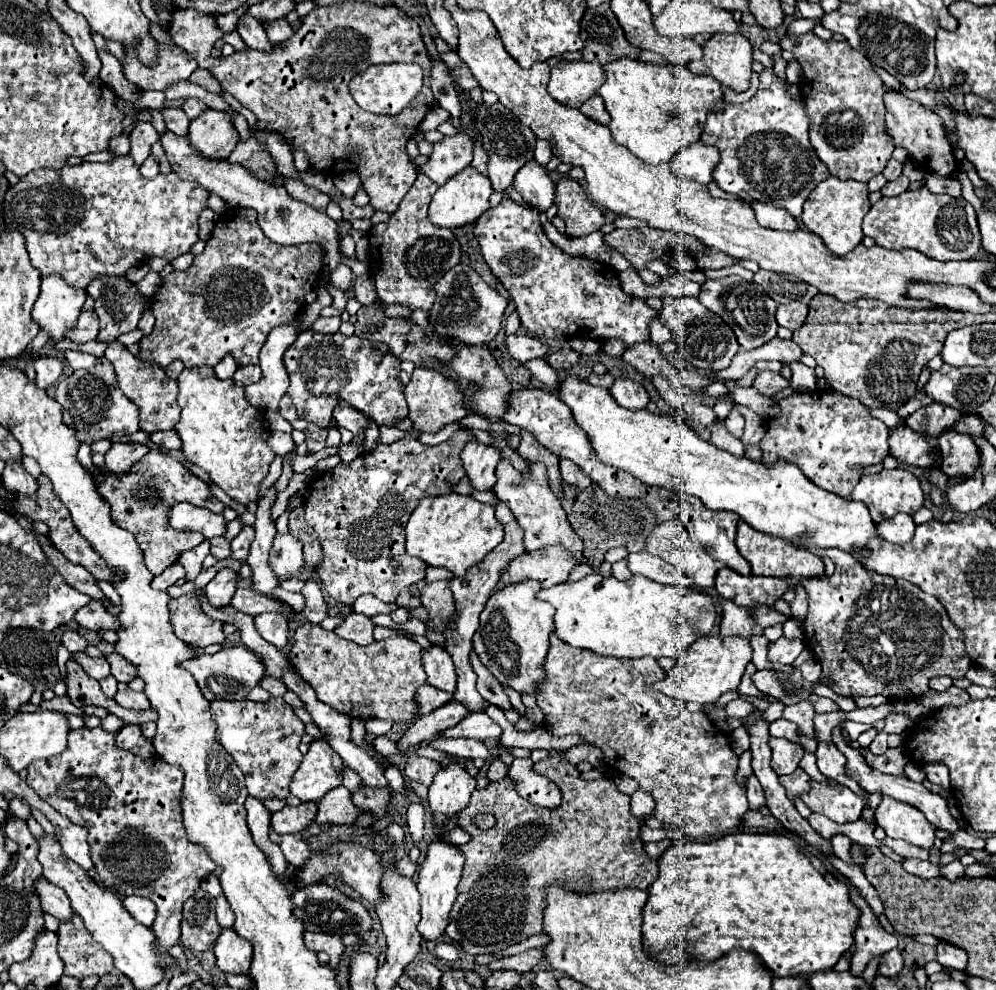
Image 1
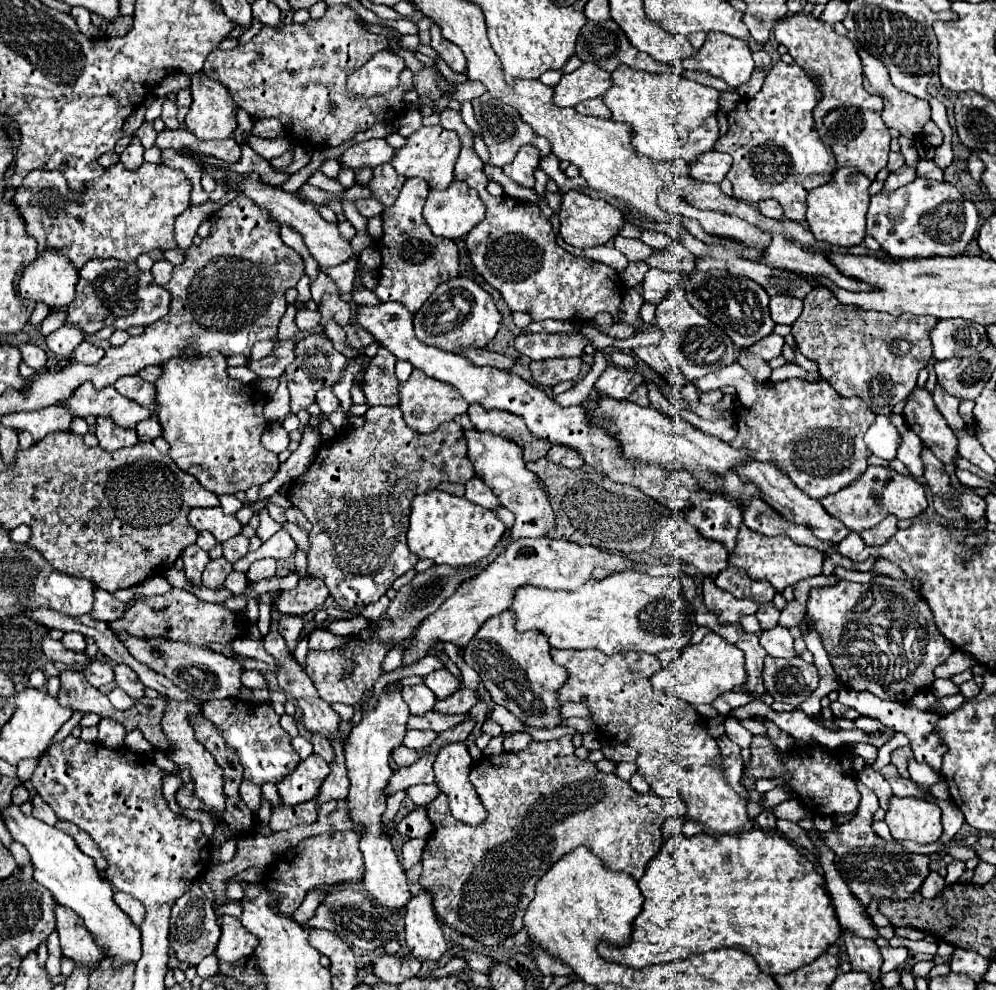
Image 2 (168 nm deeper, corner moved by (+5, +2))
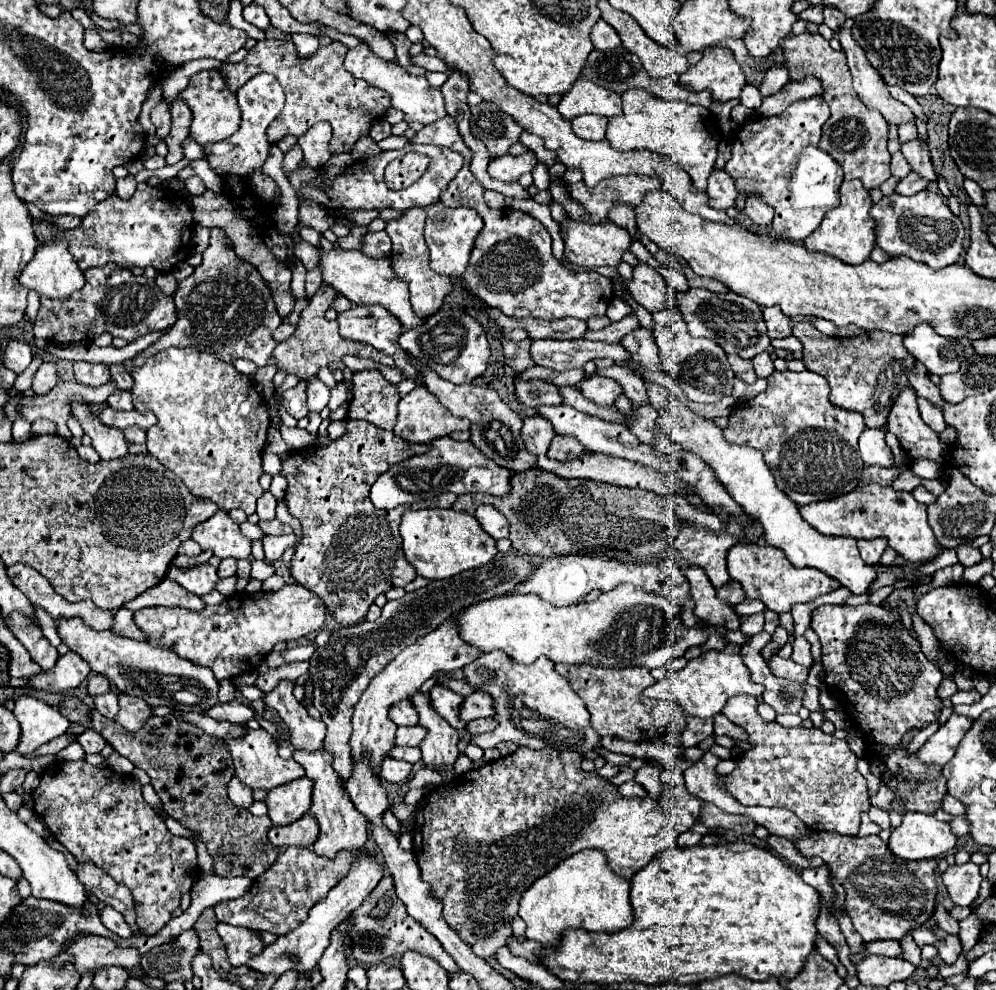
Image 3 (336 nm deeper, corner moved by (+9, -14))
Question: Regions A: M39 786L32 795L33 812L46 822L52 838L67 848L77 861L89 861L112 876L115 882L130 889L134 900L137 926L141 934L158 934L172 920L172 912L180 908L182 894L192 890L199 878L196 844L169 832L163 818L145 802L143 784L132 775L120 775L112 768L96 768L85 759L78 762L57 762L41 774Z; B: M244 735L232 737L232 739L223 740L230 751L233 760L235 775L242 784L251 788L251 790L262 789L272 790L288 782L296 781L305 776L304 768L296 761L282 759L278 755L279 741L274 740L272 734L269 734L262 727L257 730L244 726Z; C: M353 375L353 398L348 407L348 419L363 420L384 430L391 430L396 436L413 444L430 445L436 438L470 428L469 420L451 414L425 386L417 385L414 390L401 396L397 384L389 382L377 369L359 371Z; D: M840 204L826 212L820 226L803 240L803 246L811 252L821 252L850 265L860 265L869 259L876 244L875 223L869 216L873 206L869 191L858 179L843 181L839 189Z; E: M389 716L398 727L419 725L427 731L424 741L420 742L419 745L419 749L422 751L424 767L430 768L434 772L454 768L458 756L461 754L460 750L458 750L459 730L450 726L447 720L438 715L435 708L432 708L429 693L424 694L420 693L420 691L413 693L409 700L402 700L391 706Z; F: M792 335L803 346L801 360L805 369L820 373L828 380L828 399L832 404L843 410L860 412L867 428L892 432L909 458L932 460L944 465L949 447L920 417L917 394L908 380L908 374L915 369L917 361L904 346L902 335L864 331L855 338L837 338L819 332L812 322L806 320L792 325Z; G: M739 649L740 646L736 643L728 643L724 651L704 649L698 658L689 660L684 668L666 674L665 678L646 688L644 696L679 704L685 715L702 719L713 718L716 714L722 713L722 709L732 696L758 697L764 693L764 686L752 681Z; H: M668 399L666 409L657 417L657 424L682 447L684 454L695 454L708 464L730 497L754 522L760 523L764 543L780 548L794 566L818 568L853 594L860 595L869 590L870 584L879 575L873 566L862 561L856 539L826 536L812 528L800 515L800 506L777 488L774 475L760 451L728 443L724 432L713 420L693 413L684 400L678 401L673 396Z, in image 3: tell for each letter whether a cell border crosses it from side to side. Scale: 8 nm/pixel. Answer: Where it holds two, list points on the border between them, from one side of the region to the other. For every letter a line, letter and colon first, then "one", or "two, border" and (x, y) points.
A: one
B: one
C: two, border (401, 396), (396, 405), (396, 422), (393, 430)
D: one
E: two, border (409, 700), (416, 710), (419, 724)
F: two, border (910, 387), (906, 386), (895, 398), (887, 415), (887, 428)
G: one
H: one

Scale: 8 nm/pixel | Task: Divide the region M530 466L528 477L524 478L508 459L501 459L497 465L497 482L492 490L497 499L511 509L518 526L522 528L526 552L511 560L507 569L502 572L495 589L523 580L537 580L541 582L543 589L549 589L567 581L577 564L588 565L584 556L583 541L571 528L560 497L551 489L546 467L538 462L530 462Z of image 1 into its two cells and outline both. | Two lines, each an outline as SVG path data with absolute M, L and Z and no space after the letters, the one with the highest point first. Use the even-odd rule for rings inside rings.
M501 459L496 469L497 482L492 489L497 499L511 509L518 526L522 528L525 551L540 553L551 546L558 545L562 546L562 549L565 549L577 564L588 565L588 560L584 556L583 541L571 528L560 497L551 489L546 467L538 462L530 462L530 466L528 477L524 478L508 459Z
M554 545L540 553L525 552L511 560L495 589L523 580L537 580L543 589L549 589L567 581L576 565L562 546Z

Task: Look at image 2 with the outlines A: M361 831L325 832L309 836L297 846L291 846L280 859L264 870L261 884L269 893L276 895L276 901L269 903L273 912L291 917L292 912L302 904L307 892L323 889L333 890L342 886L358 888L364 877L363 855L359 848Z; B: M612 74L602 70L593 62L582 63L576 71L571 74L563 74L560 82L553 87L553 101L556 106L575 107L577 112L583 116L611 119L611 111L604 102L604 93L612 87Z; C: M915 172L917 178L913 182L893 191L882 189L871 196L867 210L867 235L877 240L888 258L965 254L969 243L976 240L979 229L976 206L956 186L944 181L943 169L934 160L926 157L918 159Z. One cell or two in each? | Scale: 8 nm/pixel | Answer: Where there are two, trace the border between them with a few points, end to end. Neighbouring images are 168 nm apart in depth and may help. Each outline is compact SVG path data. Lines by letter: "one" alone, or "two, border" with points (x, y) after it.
A: one
B: two, border (602, 97), (584, 99), (574, 106)
C: two, border (917, 177), (927, 177), (943, 181)

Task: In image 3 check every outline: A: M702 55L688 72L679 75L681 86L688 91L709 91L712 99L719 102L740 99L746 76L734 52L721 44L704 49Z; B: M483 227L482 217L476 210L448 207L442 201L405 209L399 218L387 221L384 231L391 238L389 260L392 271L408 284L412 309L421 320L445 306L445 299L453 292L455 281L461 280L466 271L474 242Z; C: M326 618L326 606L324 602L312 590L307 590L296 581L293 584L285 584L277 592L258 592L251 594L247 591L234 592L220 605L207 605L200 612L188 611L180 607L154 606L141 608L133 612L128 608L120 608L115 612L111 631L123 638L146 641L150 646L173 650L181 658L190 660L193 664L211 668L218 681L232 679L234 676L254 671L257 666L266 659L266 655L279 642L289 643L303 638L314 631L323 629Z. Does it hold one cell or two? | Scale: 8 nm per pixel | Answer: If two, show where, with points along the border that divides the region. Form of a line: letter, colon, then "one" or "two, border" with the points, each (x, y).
A: one
B: two, border (424, 207), (426, 217), (422, 234), (429, 265), (436, 272), (450, 275), (455, 280)
C: two, border (133, 613), (133, 621), (139, 627), (145, 640)

